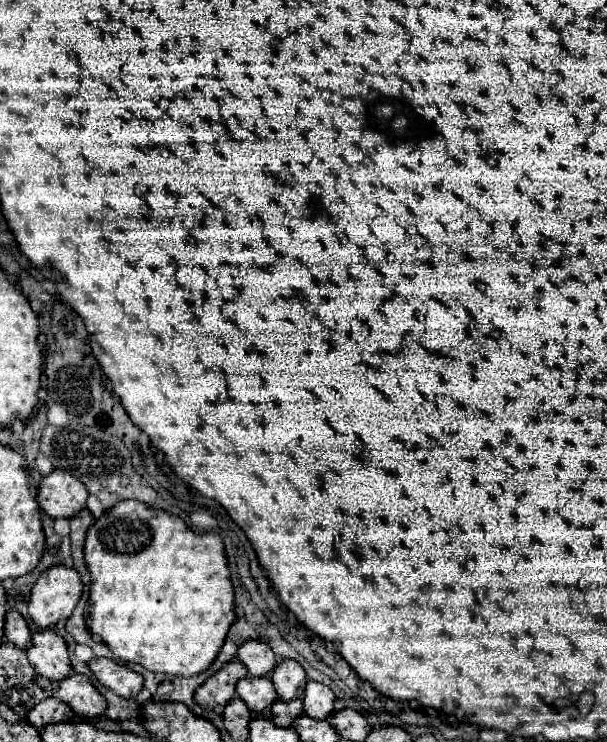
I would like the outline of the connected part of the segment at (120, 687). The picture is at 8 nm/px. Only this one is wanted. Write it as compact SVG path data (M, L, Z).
M93 658L89 662L91 672L97 676L97 680L113 690L115 694L123 698L135 698L139 690L143 688L143 676L129 670L127 666L121 666L109 658Z

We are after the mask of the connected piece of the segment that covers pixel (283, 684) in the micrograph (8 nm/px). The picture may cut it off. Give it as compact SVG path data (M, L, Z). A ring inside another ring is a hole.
M283 660L271 674L271 680L277 688L279 700L289 702L293 698L301 698L307 684L307 674L303 666L295 660Z

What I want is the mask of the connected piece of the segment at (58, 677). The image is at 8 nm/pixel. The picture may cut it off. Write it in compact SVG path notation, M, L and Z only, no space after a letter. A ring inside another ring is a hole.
M51 630L33 634L33 646L25 652L35 670L53 682L61 682L71 674L67 642Z

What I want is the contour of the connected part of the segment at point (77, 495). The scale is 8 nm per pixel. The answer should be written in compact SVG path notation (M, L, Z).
M53 470L41 480L37 500L51 518L73 518L85 508L87 496L89 492L85 484L81 484L75 476Z

